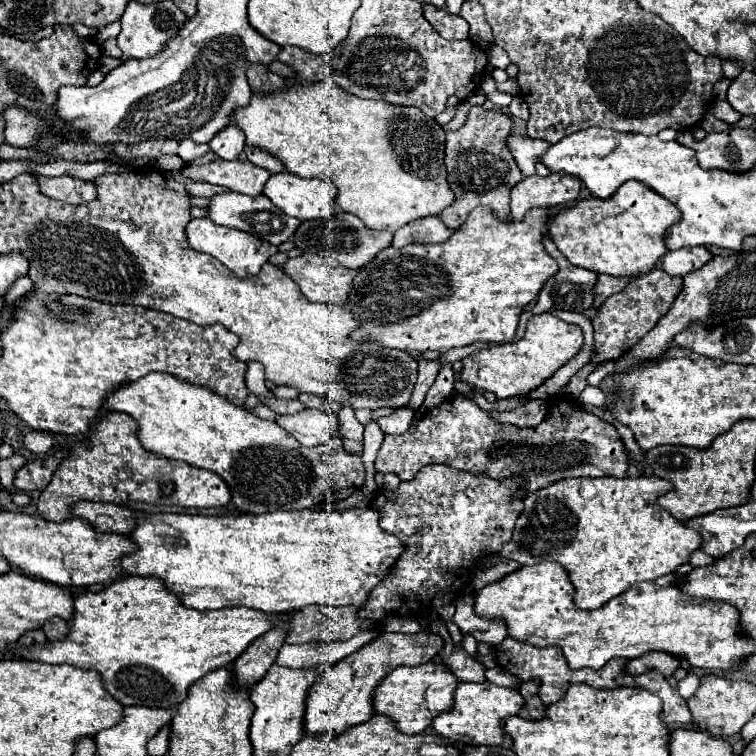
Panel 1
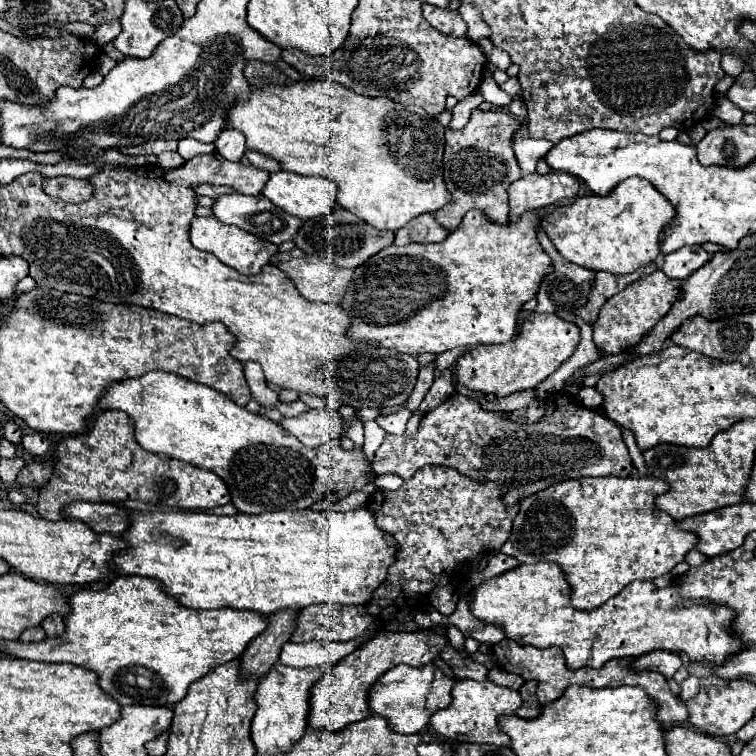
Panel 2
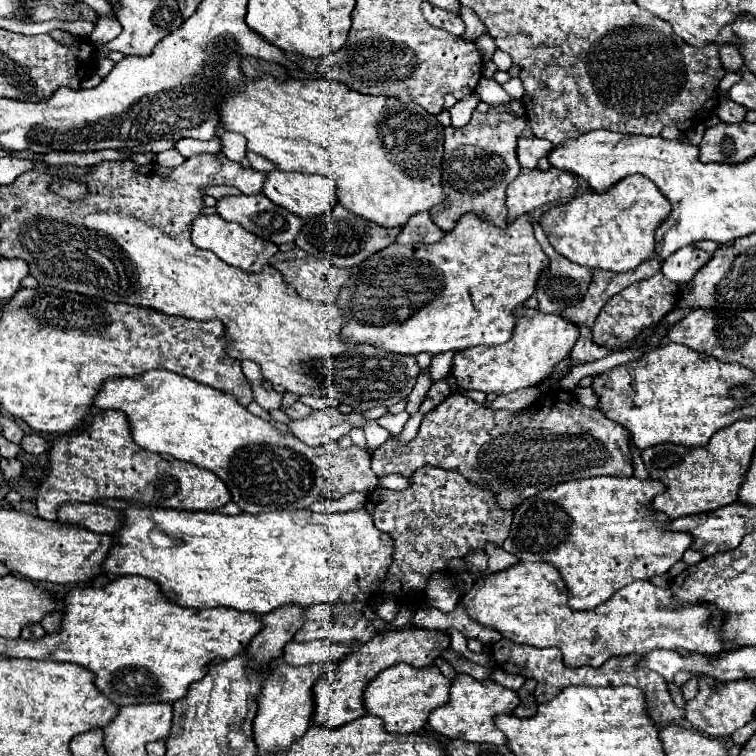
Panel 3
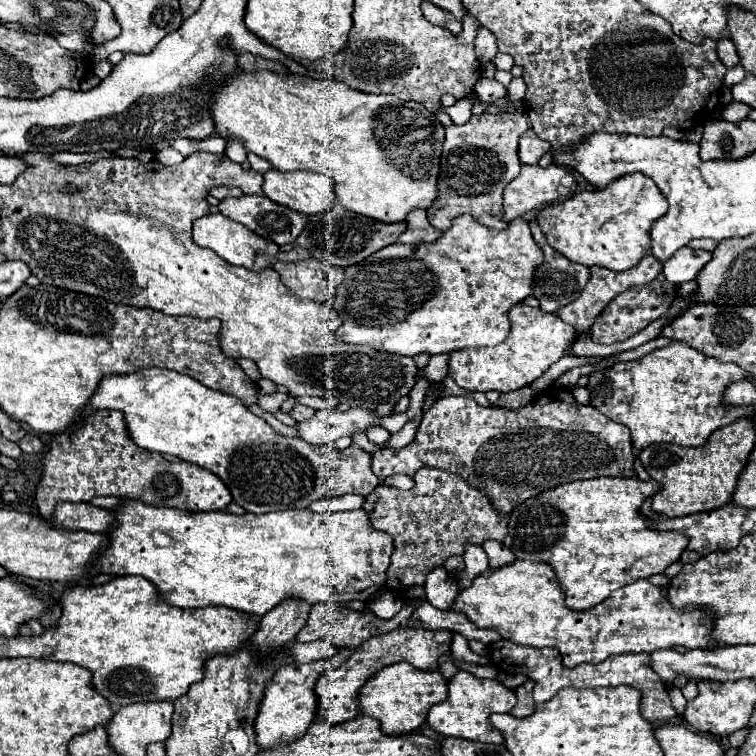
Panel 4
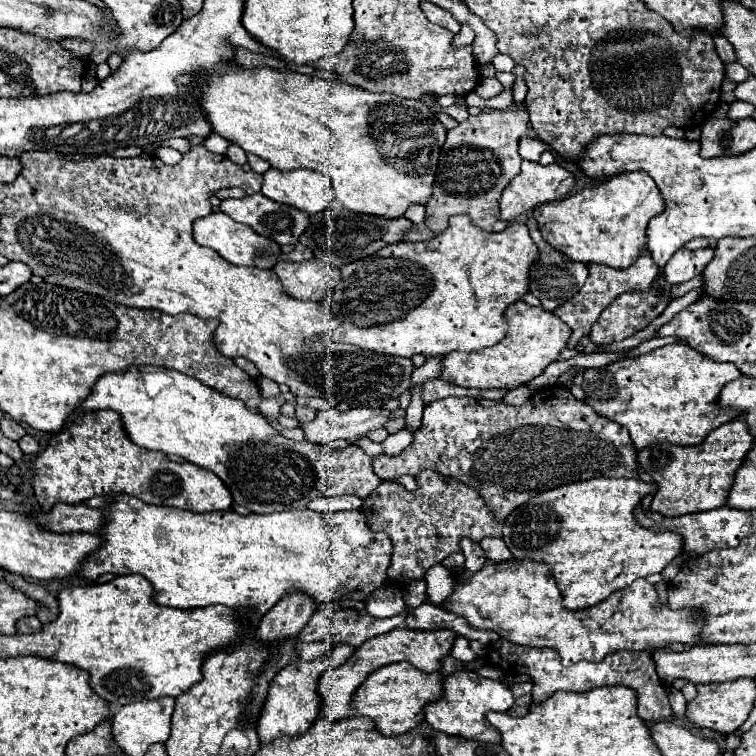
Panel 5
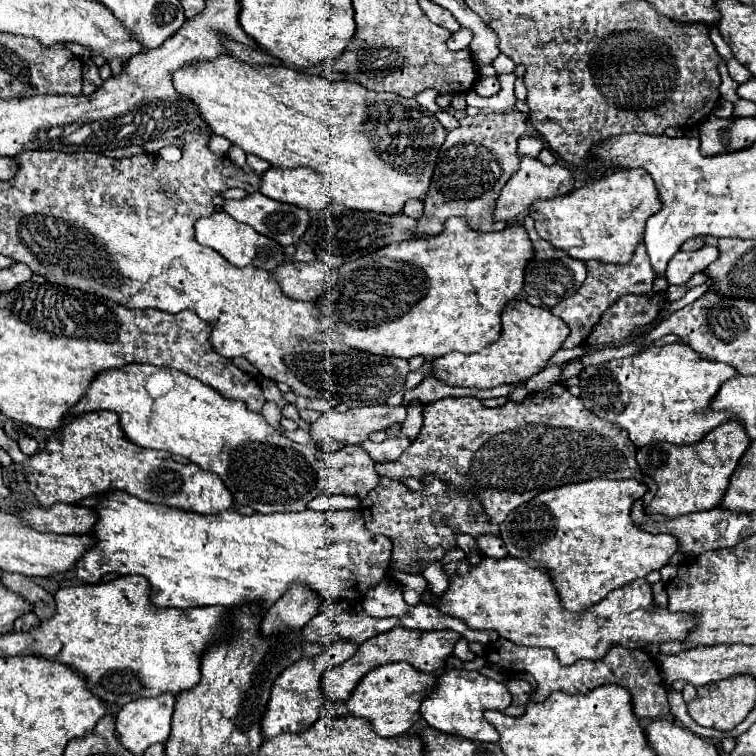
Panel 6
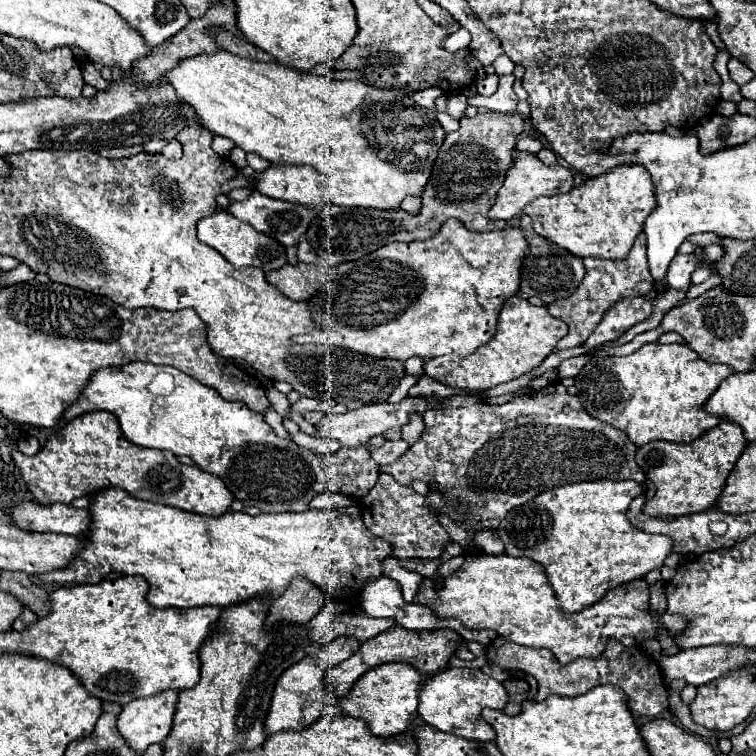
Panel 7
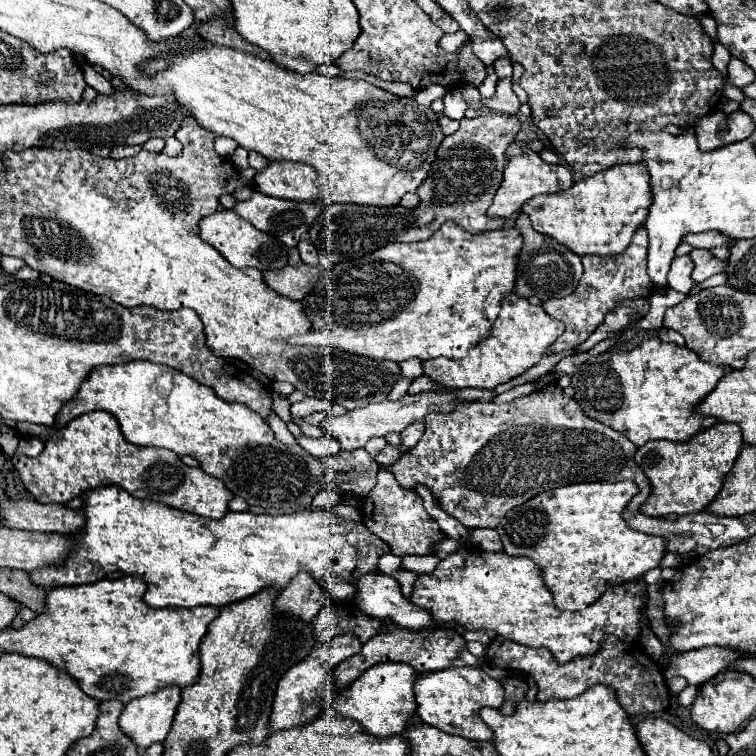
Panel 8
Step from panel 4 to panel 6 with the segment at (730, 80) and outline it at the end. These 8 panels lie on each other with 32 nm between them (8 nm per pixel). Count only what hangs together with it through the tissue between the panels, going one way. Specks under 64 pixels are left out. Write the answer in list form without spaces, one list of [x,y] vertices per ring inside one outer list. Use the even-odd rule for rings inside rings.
[[[732,58],[732,60],[728,60],[728,72],[730,72],[730,78],[732,78],[734,82],[738,82],[738,84],[742,84],[742,82],[746,82],[748,78],[752,78],[752,72],[750,72],[748,68],[744,68],[744,66],[740,66],[736,58]]]

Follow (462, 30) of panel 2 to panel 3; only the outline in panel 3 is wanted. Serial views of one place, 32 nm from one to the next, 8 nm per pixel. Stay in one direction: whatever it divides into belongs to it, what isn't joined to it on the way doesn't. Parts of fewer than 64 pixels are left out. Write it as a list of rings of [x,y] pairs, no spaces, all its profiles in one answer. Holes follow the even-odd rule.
[[[422,2],[422,12],[424,12],[424,18],[432,24],[432,26],[438,26],[442,30],[448,30],[450,34],[454,36],[460,36],[464,32],[464,22],[460,16],[448,12],[448,10],[442,10],[442,8],[436,8],[428,2]]]

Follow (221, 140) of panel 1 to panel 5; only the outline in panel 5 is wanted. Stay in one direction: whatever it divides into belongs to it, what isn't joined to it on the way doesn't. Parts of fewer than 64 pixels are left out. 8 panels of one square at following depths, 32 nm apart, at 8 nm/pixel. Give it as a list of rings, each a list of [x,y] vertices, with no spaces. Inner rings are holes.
[[[230,144],[226,156],[228,156],[234,164],[238,164],[238,166],[244,166],[244,164],[246,164],[246,152],[244,152],[238,144]]]

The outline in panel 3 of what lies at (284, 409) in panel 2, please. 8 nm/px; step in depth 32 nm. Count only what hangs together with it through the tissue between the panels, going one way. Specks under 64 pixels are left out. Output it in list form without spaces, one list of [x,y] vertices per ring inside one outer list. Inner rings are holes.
[[[296,402],[294,406],[290,406],[290,408],[286,410],[286,414],[288,414],[292,420],[302,420],[302,418],[308,416],[310,412],[312,412],[312,408],[308,408],[308,406],[300,404],[300,402]]]

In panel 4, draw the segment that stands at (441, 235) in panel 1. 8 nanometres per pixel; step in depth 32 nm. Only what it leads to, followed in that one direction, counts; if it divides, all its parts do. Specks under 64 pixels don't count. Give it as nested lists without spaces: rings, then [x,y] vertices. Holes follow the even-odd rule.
[[[414,208],[412,212],[408,212],[406,220],[408,220],[408,228],[406,228],[406,232],[400,236],[400,242],[404,242],[404,244],[430,242],[430,240],[434,240],[434,238],[440,236],[440,234],[434,232],[434,228],[428,224],[426,210],[422,210],[422,208]]]

